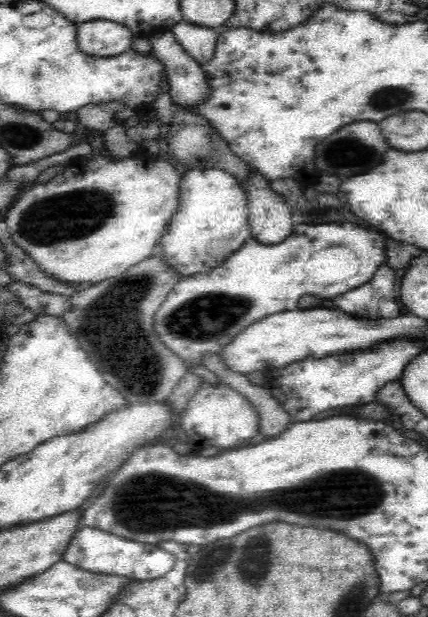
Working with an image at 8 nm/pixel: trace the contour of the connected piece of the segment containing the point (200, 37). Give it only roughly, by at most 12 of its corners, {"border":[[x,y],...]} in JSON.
{"border":[[184,20],[170,30],[199,64],[216,53],[219,30]]}

